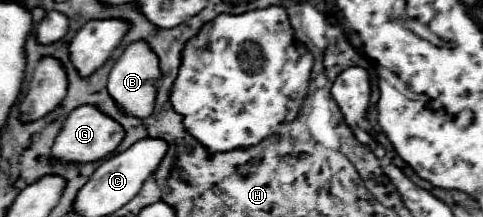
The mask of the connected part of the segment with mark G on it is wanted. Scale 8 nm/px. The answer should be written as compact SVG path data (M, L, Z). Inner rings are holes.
M80 106L72 110L60 130L60 134L54 140L52 152L50 152L50 162L74 162L74 164L88 164L96 160L108 158L116 146L122 142L124 130L118 122L102 114L96 106Z

